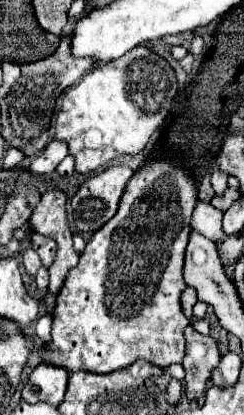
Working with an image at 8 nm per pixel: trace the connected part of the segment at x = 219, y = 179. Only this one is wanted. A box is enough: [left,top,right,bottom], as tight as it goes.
[211,168,227,194]

